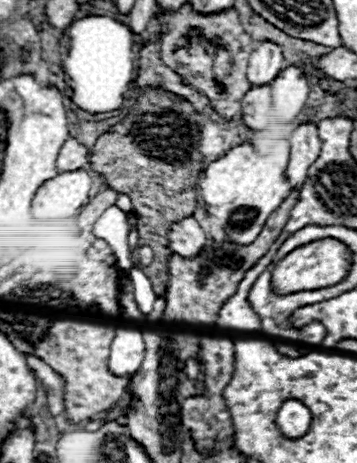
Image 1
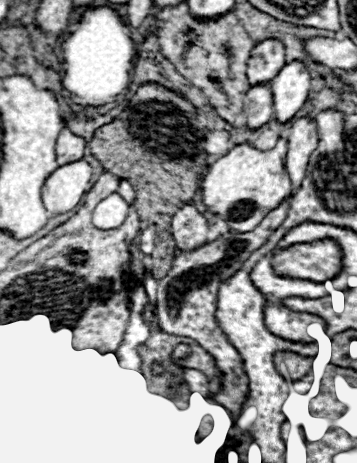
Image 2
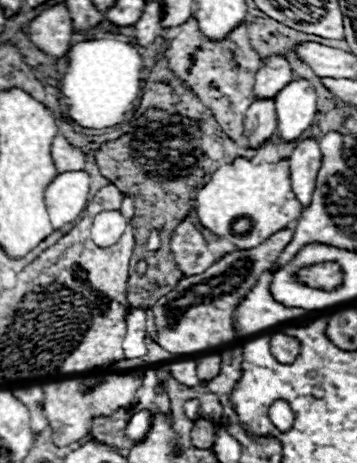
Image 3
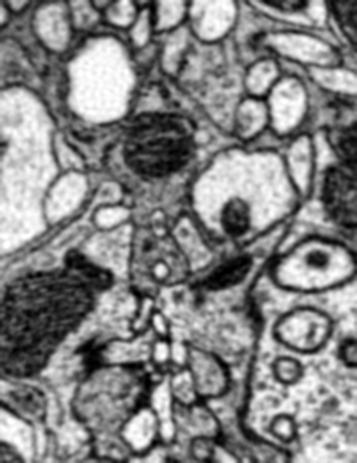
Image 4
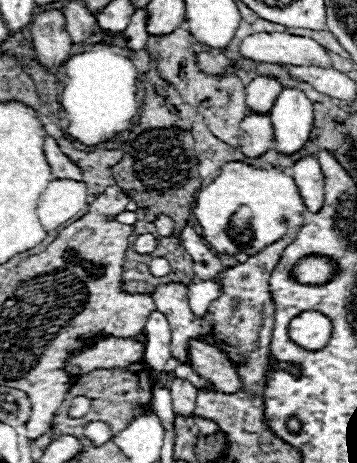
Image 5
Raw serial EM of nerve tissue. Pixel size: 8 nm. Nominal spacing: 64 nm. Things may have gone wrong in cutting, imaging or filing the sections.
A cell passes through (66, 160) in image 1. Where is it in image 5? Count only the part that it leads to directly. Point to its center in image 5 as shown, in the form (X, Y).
(64, 168)

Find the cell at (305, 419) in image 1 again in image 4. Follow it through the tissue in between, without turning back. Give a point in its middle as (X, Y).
(283, 428)

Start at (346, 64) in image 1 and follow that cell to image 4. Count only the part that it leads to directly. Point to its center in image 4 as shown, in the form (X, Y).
(309, 51)

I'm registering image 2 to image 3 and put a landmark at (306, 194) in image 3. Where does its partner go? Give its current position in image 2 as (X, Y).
(300, 180)

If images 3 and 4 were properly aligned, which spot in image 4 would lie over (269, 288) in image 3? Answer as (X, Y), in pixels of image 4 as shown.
(264, 278)

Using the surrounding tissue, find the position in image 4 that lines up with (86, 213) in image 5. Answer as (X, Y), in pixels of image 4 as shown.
(88, 213)

